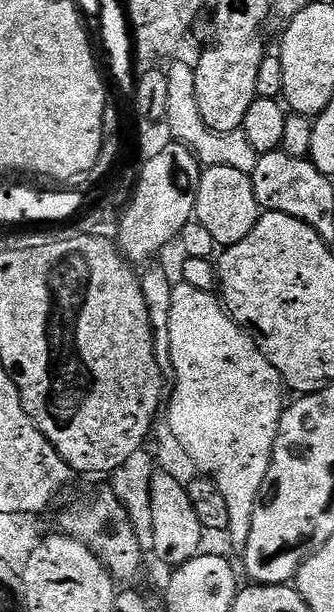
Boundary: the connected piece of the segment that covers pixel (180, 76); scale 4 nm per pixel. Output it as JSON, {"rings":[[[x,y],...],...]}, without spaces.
{"rings":[[[171,61],[166,70],[168,76],[168,112],[164,119],[165,125],[170,125],[170,130],[175,139],[183,142],[194,153],[203,167],[236,168],[240,172],[250,175],[258,163],[258,153],[252,144],[248,144],[248,136],[241,130],[233,130],[225,134],[216,132],[204,124],[204,116],[200,116],[200,108],[196,104],[196,80],[194,79],[193,65],[188,61]]]}

